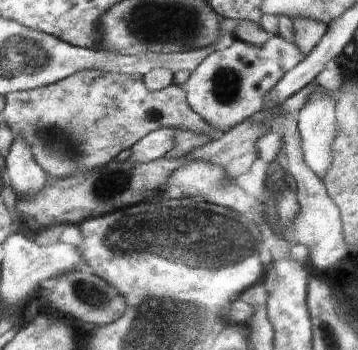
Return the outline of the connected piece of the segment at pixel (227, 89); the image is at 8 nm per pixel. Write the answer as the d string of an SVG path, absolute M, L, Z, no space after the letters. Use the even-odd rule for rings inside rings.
M279 35L269 36L261 48L232 39L219 50L209 54L191 72L182 87L186 91L189 107L213 128L209 137L217 139L233 126L262 111L265 96L289 70L301 64L306 56L305 52L299 50L299 46L283 40Z

